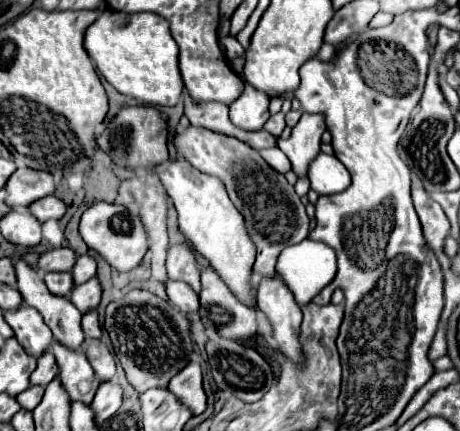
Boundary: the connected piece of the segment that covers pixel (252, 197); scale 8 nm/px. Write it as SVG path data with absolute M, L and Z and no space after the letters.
M187 127L181 133L177 133L175 147L179 151L179 157L187 159L195 169L215 175L225 183L229 199L243 215L247 233L257 247L253 273L259 273L263 277L273 277L275 263L283 247L299 243L309 235L309 217L293 185L287 183L285 175L273 171L263 161L259 151L255 151L247 143L241 143L239 139L221 133L213 133L203 127Z

